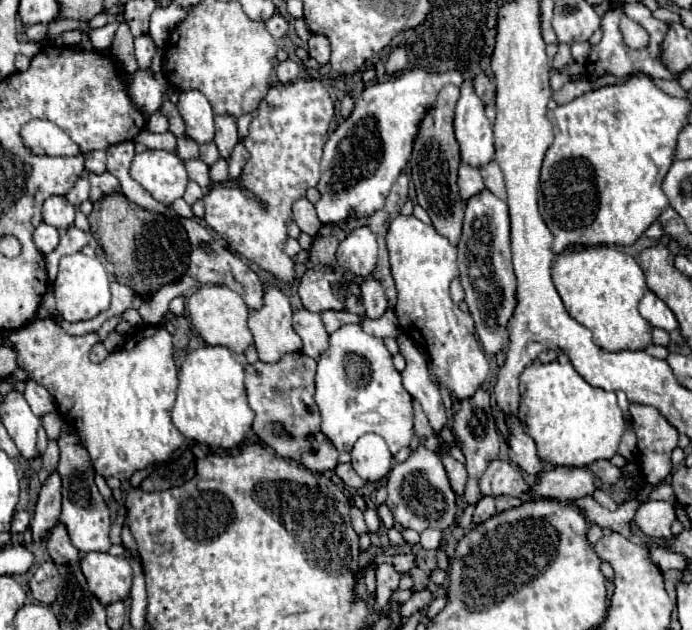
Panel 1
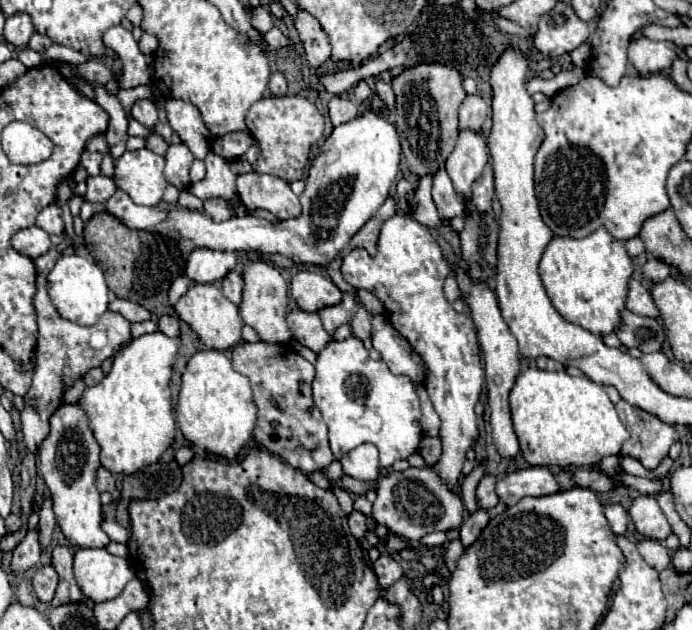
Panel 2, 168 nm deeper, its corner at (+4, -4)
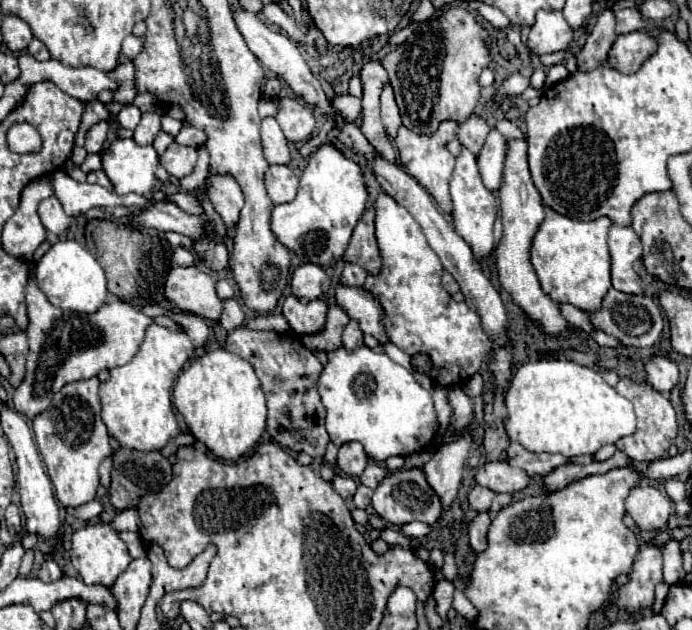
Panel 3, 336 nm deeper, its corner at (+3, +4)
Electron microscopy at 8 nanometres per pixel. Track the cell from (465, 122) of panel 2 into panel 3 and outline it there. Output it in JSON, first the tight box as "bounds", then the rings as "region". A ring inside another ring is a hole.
{"bounds":[458,114,490,154],"region":[[[472,114],[464,124],[460,124],[458,140],[460,140],[462,146],[472,150],[474,154],[480,154],[488,132],[490,132],[490,126],[486,124],[486,120],[478,114]]]}

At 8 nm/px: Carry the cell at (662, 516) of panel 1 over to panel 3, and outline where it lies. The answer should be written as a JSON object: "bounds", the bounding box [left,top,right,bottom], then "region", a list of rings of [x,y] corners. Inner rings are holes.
{"bounds":[626,484,672,530],"region":[[[640,484],[630,490],[626,498],[626,512],[634,518],[640,530],[666,530],[668,516],[672,512],[672,500],[664,490],[652,484]]]}

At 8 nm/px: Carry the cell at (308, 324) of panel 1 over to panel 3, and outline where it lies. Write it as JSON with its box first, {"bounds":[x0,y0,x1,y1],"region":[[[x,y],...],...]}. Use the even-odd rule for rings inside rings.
{"bounds":[284,296,328,334],"region":[[[288,296],[284,300],[284,316],[290,322],[290,328],[296,334],[318,334],[326,324],[328,306],[324,300],[312,300],[302,304],[296,296]]]}

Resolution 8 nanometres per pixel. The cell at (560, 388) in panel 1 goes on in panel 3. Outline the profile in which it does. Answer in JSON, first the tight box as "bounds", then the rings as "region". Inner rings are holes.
{"bounds":[506,360,636,456],"region":[[[536,360],[522,364],[506,392],[510,440],[520,442],[530,452],[558,452],[564,456],[596,454],[604,444],[614,444],[636,430],[632,404],[610,388],[592,368],[562,362]]]}

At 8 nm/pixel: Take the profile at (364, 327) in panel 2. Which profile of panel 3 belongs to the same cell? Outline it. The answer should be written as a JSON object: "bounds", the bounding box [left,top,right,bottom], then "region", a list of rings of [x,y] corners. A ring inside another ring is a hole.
{"bounds":[342,320,362,350],"region":[[[350,320],[348,326],[344,328],[344,336],[342,336],[342,346],[348,350],[354,350],[358,346],[362,346],[362,330],[358,326],[356,320]]]}

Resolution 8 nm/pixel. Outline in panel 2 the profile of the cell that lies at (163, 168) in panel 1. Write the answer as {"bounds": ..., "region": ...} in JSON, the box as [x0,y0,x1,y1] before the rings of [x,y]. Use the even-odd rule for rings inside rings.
{"bounds":[115,148,167,206],"region":[[[141,148],[135,152],[125,152],[115,162],[115,184],[125,190],[135,204],[155,206],[163,198],[167,180],[163,178],[163,156]]]}

